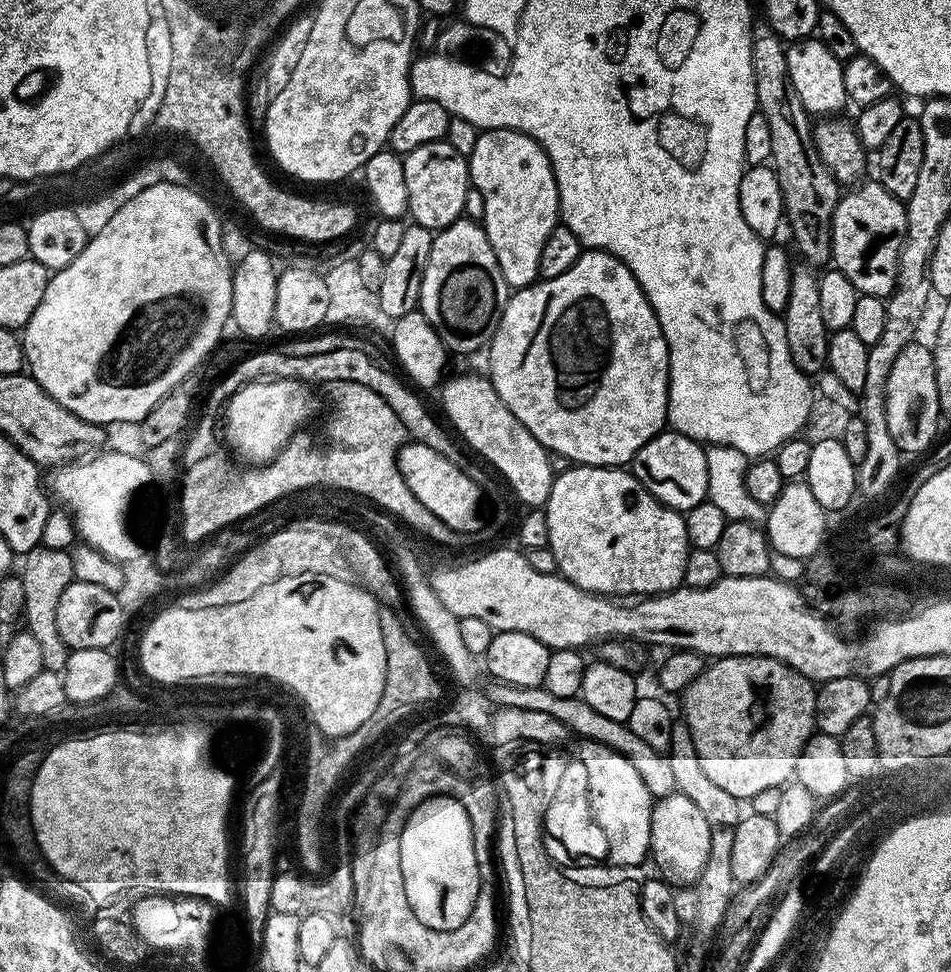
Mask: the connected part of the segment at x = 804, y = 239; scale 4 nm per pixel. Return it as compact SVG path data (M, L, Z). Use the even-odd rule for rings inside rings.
M757 19L752 26L750 46L756 106L770 125L770 166L776 171L778 186L782 186L786 228L792 231L792 240L805 265L827 265L832 259L832 215L840 201L842 185L832 177L812 141L814 124L794 90L794 82L790 82L787 53L785 41L768 25L768 21Z

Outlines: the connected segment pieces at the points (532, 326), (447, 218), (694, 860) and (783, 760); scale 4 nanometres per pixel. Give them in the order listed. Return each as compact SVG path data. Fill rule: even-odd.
M595 250L581 251L578 262L566 270L566 274L558 274L558 278L533 282L526 288L517 288L509 295L508 305L502 314L496 333L487 345L487 375L496 387L496 393L506 402L506 406L534 434L534 438L549 453L564 456L573 465L590 464L594 468L619 468L631 465L634 454L650 442L660 432L665 431L668 424L668 343L662 334L662 326L646 298L646 294L633 278L631 270L618 258L608 252Z
M447 139L426 142L418 150L403 157L406 194L408 195L407 215L423 228L439 230L450 226L464 216L466 190L470 186L468 157L458 154Z
M679 794L659 797L653 803L650 822L650 860L660 867L659 878L677 889L695 885L706 858L710 858L710 829L698 806Z
M722 656L713 659L705 667L704 673L698 678L694 678L694 682L690 682L690 686L684 689L682 693L682 699L684 699L682 720L683 723L687 724L690 734L694 738L694 750L698 754L698 758L702 758L702 770L706 770L706 775L717 786L722 786L722 790L734 794L734 798L738 798L741 802L751 801L752 796L762 790L779 788L789 783L795 777L796 763L800 757L800 751L814 735L816 728L816 689L817 685L807 676L802 675L801 672L792 671L787 664L769 656Z

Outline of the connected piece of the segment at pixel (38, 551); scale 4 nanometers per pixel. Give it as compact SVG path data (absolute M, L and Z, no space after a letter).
M45 546L35 548L23 553L22 567L18 574L22 578L22 587L26 594L26 606L24 607L23 623L30 634L40 644L42 649L42 662L44 671L63 673L66 666L66 658L70 649L66 642L62 642L62 634L58 634L58 601L66 586L70 586L75 577L73 553L62 549L50 549Z

